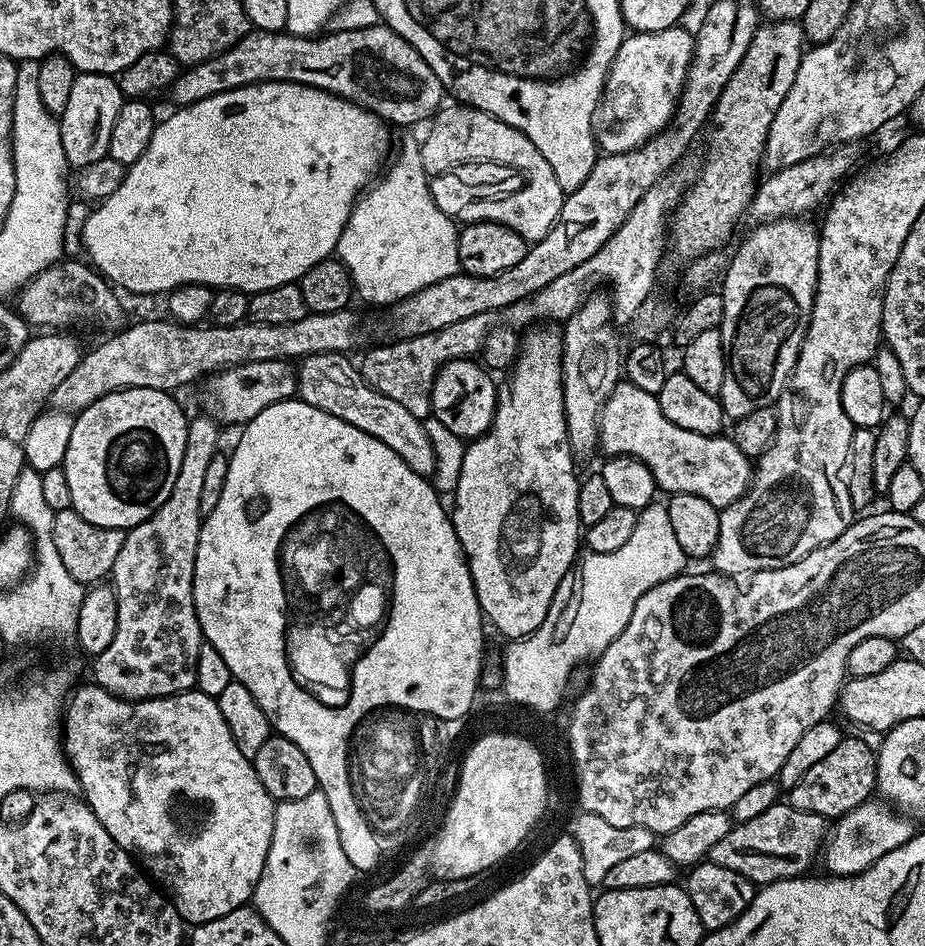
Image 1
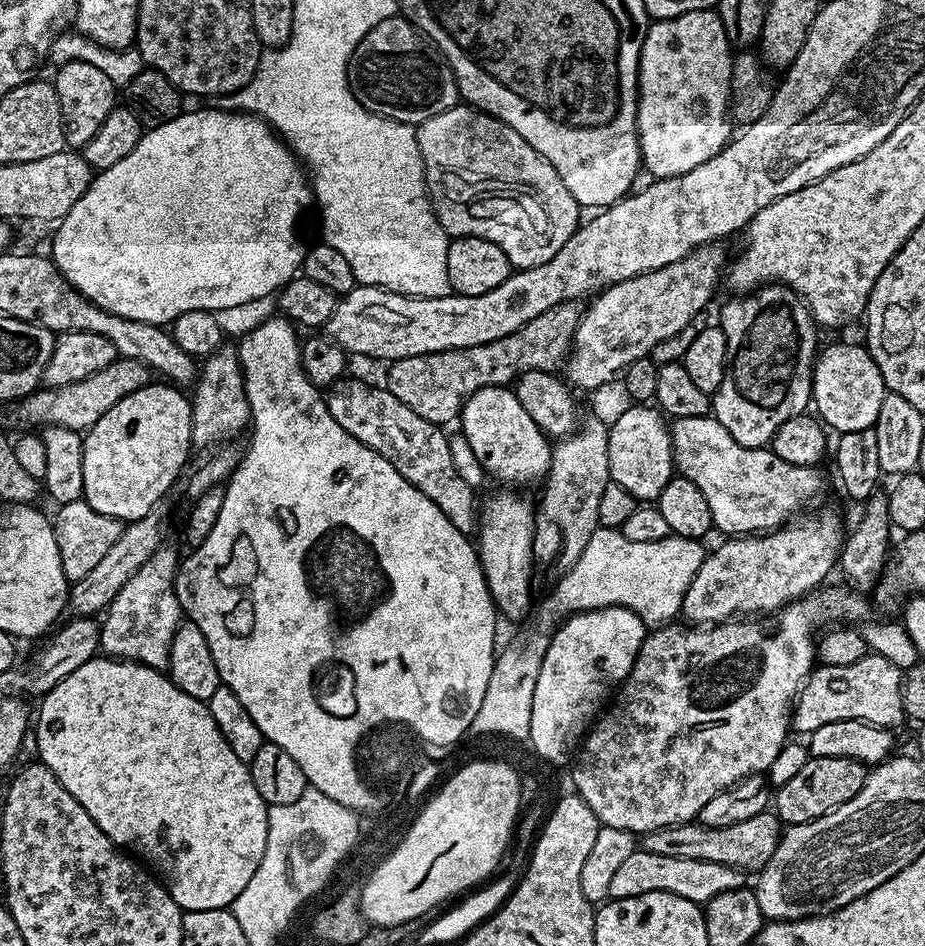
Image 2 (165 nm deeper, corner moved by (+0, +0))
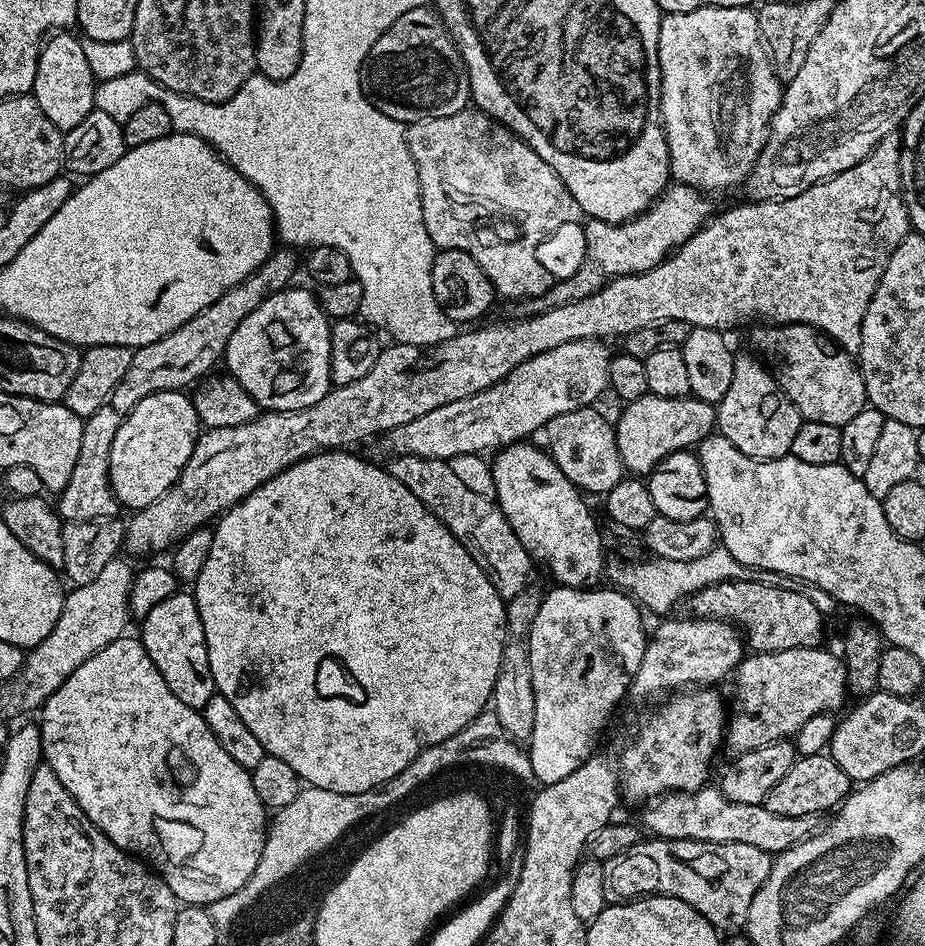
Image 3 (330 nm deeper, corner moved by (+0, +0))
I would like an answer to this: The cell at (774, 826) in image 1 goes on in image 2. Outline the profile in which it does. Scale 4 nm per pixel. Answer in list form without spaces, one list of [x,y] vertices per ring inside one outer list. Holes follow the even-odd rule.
[[[775,811],[754,814],[746,822],[737,822],[734,826],[706,826],[699,822],[671,824],[658,830],[643,833],[643,851],[650,854],[662,854],[666,858],[694,858],[702,862],[722,862],[722,866],[738,868],[745,874],[759,873],[770,862],[774,850],[780,845],[782,824]]]

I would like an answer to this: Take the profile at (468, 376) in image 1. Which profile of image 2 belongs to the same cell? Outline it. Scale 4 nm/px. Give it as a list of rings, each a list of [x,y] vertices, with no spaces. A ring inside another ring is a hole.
[[[486,386],[482,390],[478,390],[474,394],[470,394],[470,398],[465,402],[463,408],[460,409],[458,417],[458,425],[460,424],[459,431],[466,438],[466,442],[470,442],[470,447],[474,450],[474,455],[478,457],[478,462],[482,462],[485,473],[489,477],[492,476],[496,480],[509,480],[509,485],[520,486],[516,484],[536,484],[539,485],[548,474],[548,469],[551,466],[551,456],[553,445],[550,443],[549,437],[545,436],[544,431],[538,426],[534,426],[534,418],[530,418],[530,414],[526,414],[526,410],[522,410],[522,402],[518,402],[515,391],[508,386]]]

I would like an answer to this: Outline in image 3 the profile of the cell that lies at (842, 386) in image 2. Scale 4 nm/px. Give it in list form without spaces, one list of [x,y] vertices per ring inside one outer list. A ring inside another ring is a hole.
[[[782,324],[779,326],[760,326],[764,328],[756,328],[749,334],[748,340],[752,343],[751,351],[755,353],[757,357],[764,358],[764,355],[768,352],[768,340],[776,340],[776,345],[768,352],[767,363],[774,369],[774,375],[776,380],[780,383],[780,389],[784,391],[790,398],[790,402],[800,412],[801,417],[804,420],[817,420],[818,422],[830,422],[831,424],[845,424],[850,422],[850,418],[854,418],[854,414],[858,414],[858,410],[862,410],[868,404],[868,395],[866,394],[866,386],[864,385],[864,376],[860,373],[860,365],[857,357],[853,353],[847,352],[844,348],[841,348],[839,344],[830,336],[825,336],[823,332],[818,328],[812,328],[808,324]]]

